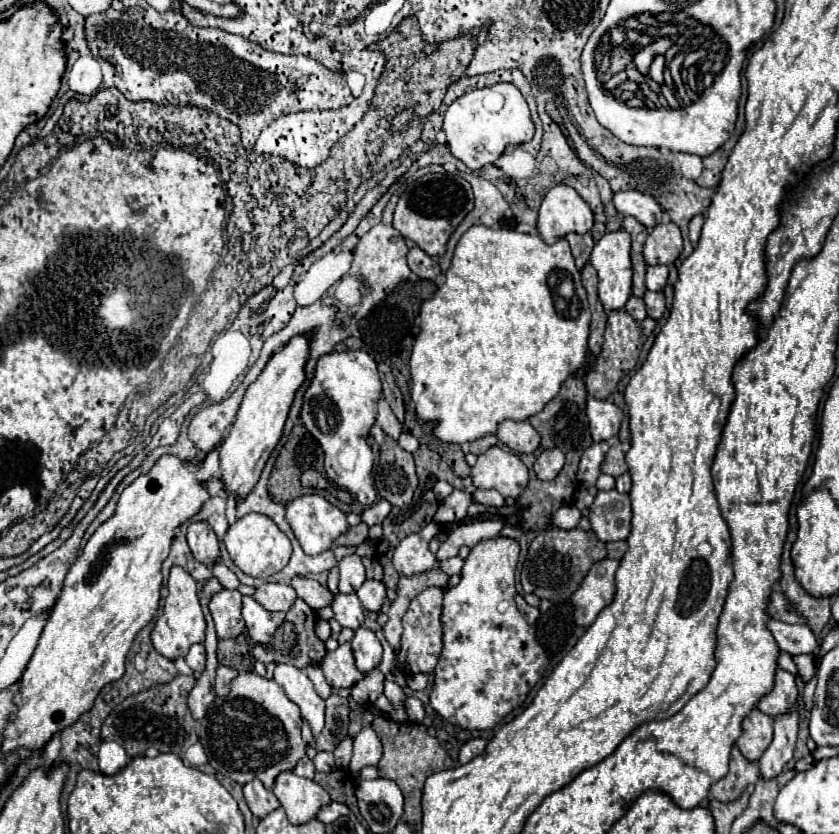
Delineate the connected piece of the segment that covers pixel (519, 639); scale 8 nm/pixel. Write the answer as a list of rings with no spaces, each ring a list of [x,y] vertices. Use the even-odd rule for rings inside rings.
[[[493,537],[493,539],[487,539],[487,541],[481,541],[477,543],[469,557],[465,559],[465,565],[461,569],[461,581],[455,585],[455,587],[447,587],[443,589],[443,613],[441,613],[441,623],[443,623],[443,651],[441,651],[441,657],[439,657],[439,663],[435,667],[435,681],[433,681],[433,689],[431,689],[431,695],[429,695],[429,705],[445,719],[449,721],[451,725],[457,725],[461,729],[469,729],[469,731],[489,731],[493,729],[501,719],[505,719],[513,709],[521,707],[529,695],[529,691],[543,679],[547,667],[549,667],[549,661],[547,661],[547,655],[543,651],[543,647],[537,643],[535,639],[535,629],[523,619],[523,615],[519,613],[519,609],[515,607],[515,567],[517,567],[517,557],[519,557],[519,545],[515,539],[507,539],[507,537]]]

